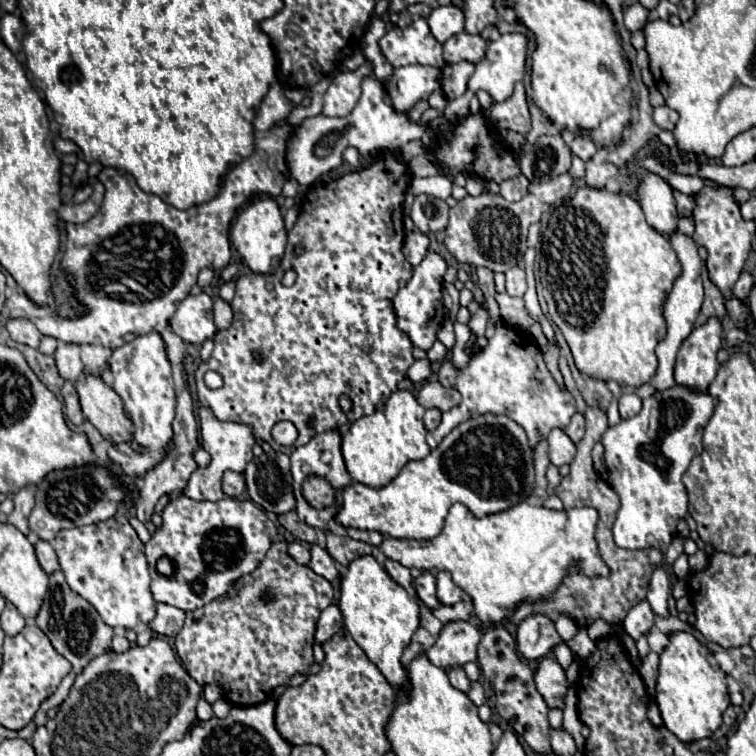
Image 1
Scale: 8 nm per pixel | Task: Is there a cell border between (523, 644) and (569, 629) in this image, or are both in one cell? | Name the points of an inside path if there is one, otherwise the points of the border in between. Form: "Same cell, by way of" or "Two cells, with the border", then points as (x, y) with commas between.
Two cells, with the border (554, 622), (558, 634), (562, 637), (562, 640), (564, 640), (563, 643)

